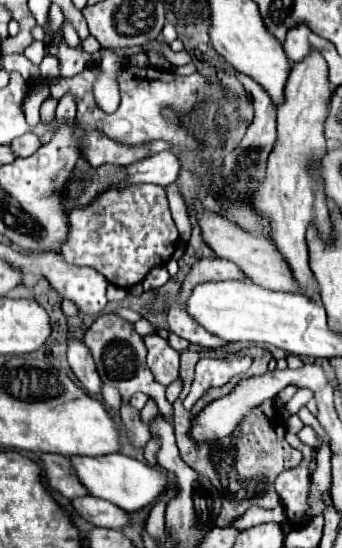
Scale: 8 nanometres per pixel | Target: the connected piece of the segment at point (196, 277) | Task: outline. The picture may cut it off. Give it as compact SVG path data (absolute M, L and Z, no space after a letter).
M201 259L191 267L191 273L181 285L181 291L187 293L191 285L197 285L199 281L225 281L225 279L243 279L245 275L239 271L237 265L225 261L225 259Z

